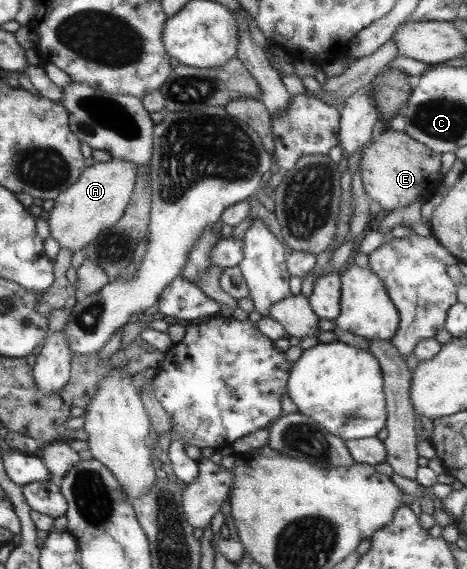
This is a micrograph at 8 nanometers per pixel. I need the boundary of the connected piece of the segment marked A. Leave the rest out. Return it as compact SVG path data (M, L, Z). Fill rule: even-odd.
M112 157L106 162L84 167L78 179L53 200L54 206L46 220L48 237L54 238L60 248L74 253L83 250L101 231L112 227L126 211L132 196L136 167L132 162Z

